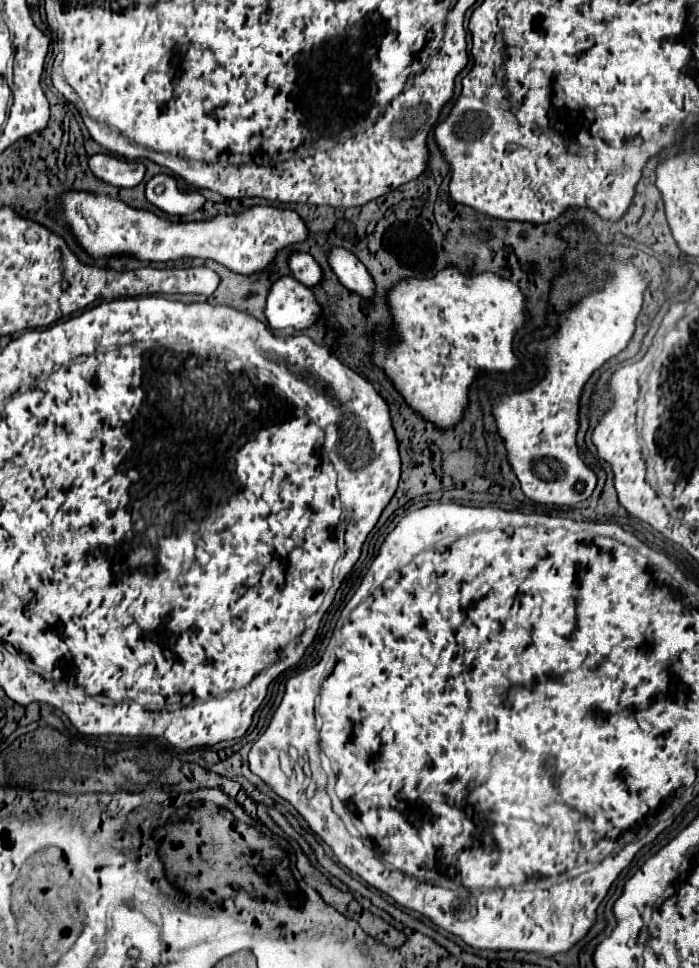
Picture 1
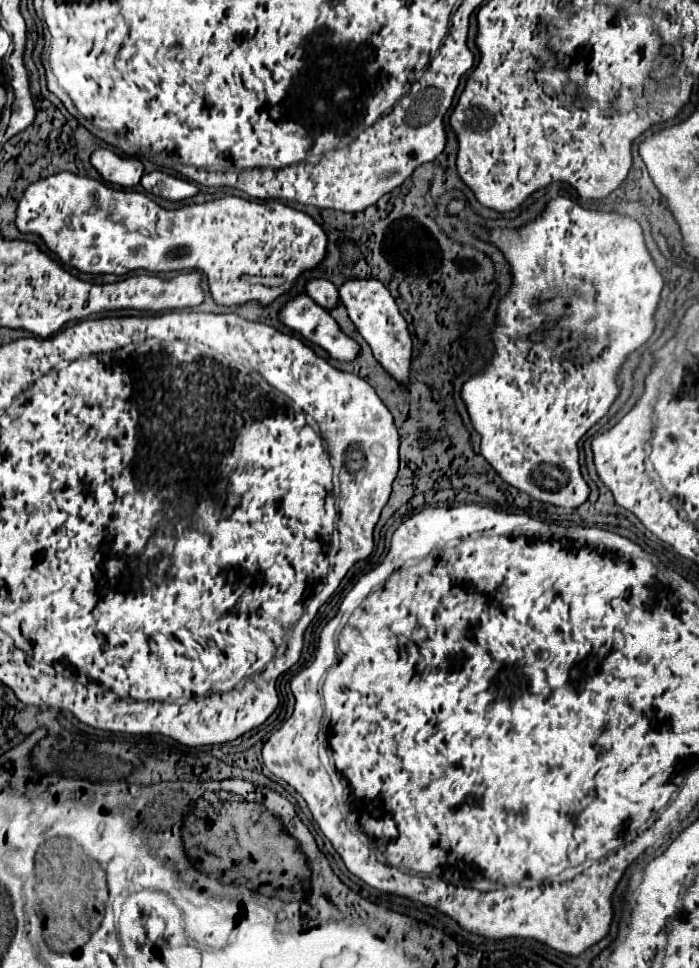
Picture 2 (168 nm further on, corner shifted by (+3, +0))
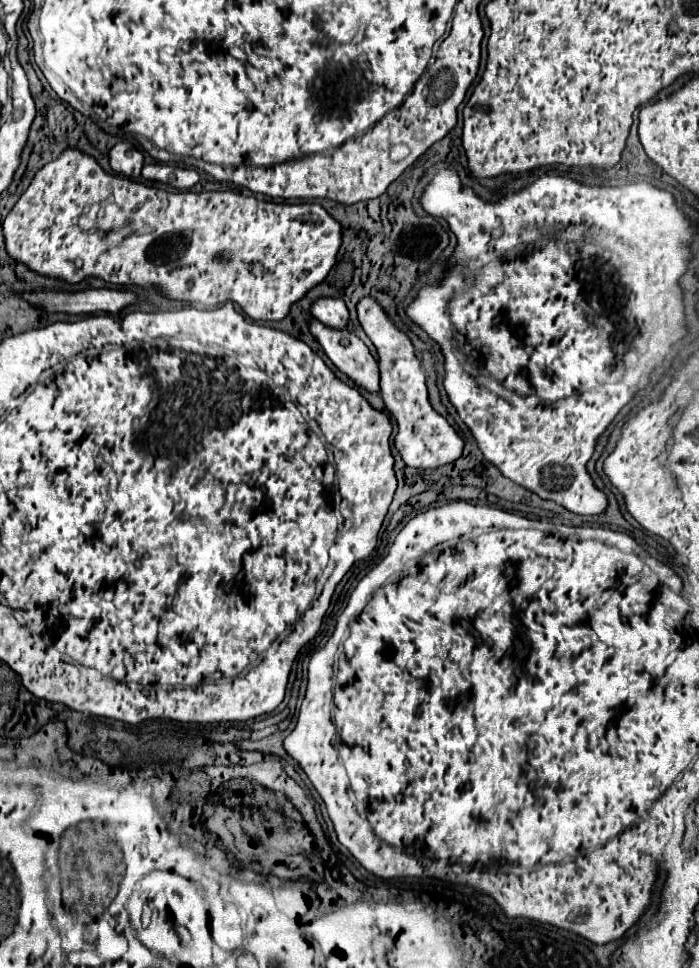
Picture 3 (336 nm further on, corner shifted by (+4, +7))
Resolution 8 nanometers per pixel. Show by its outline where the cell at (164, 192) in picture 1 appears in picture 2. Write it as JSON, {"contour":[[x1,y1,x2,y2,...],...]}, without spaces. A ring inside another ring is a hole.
{"contour":[[154,171,154,173,148,173,142,177,142,187,156,195,156,197,162,197,166,201,184,201,184,199,190,199,198,193,198,187,186,179,178,179,174,175,168,175,164,171]]}

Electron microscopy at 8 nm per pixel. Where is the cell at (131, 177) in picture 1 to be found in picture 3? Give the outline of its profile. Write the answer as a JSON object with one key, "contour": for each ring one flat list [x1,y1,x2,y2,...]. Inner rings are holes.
{"contour":[[119,142,109,152,111,168,127,178,139,178,143,168,143,154,131,142]]}

